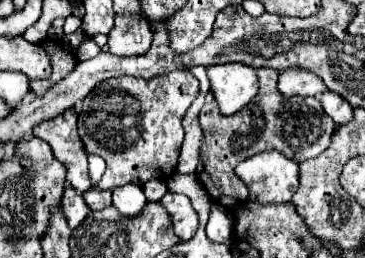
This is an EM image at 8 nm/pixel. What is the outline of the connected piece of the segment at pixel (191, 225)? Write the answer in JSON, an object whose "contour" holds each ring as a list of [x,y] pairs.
{"contour":[[[166,192],[166,196],[160,200],[160,204],[168,210],[174,230],[180,236],[180,240],[190,240],[194,236],[194,232],[198,230],[198,216],[190,204],[190,198],[184,194]]]}

